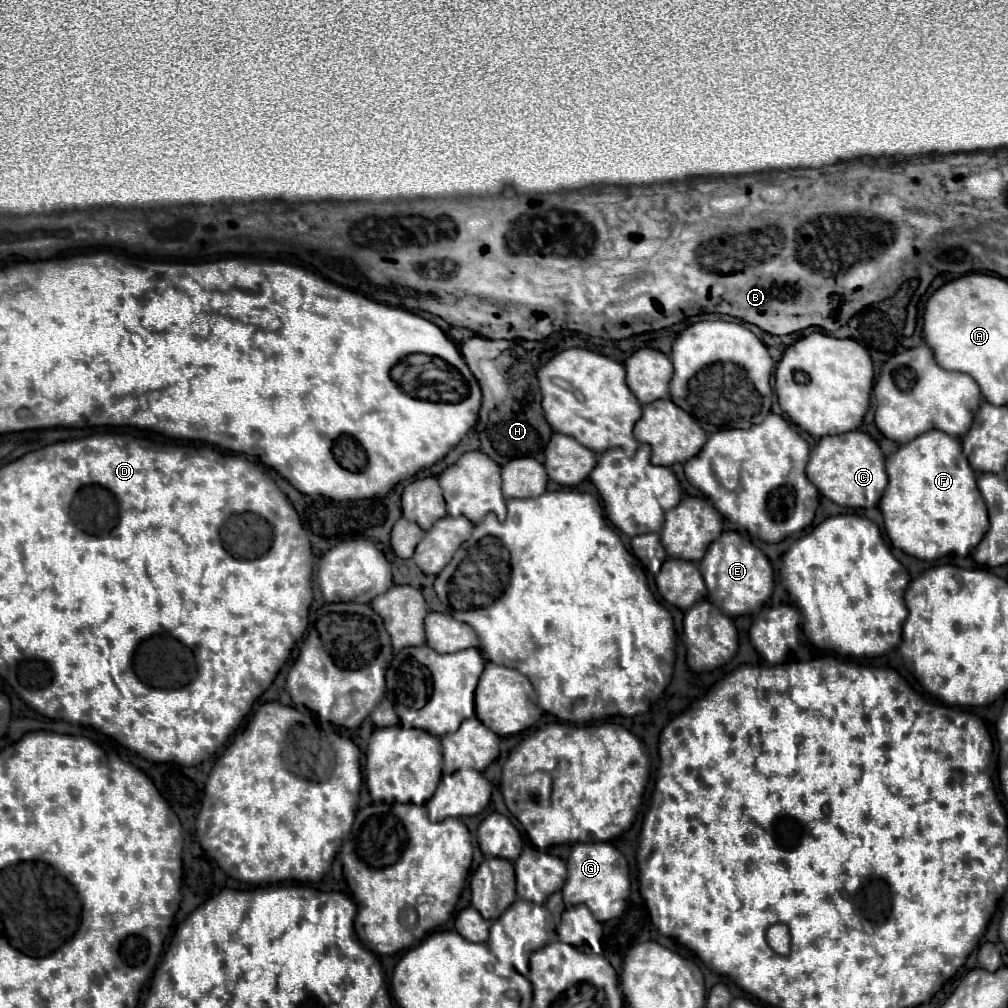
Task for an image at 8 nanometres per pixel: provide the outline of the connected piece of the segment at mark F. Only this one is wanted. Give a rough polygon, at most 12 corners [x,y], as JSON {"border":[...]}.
{"border":[[959,438],[887,458],[895,548],[967,556],[989,520]]}

